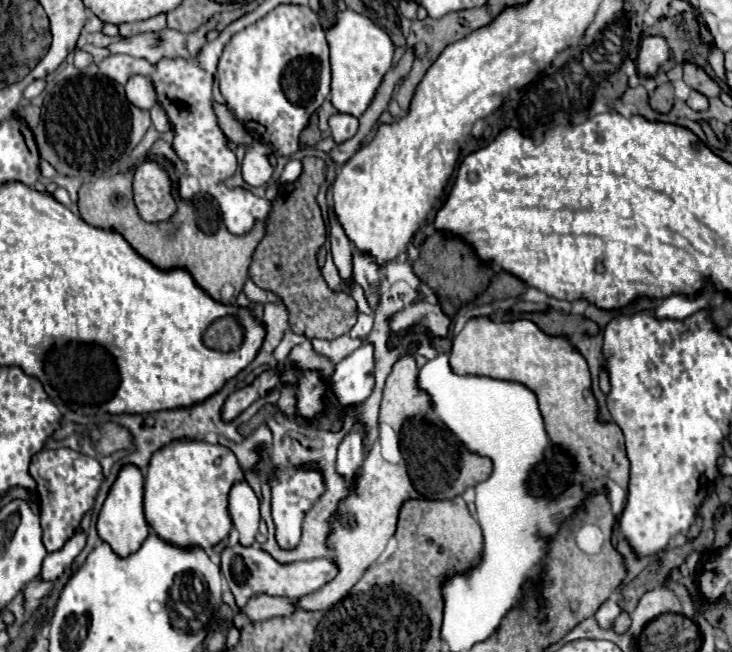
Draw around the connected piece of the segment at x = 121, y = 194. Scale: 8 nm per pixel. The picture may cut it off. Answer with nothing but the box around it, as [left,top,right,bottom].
[78,171,266,299]

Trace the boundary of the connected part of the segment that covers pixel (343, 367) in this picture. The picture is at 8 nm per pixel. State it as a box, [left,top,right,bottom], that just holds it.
[330,343,374,407]

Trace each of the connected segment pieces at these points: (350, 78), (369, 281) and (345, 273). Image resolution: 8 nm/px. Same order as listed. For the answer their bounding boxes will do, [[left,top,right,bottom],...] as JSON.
[[326,9,394,117],[354,249,380,311],[330,211,354,285]]

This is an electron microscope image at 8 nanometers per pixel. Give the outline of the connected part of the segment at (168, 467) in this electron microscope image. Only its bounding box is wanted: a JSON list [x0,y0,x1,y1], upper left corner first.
[144,441,244,547]

